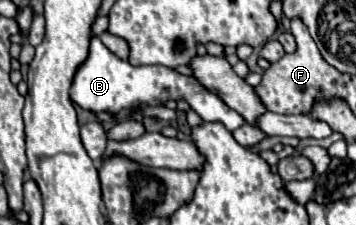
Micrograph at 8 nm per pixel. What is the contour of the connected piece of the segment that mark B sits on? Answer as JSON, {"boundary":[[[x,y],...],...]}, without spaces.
{"boundary":[[[92,36],[90,40],[90,52],[88,58],[78,66],[72,88],[70,88],[70,98],[76,102],[80,108],[90,110],[90,112],[120,112],[136,104],[164,104],[166,100],[180,100],[184,98],[192,110],[200,114],[202,120],[206,122],[222,122],[230,132],[240,128],[246,120],[232,108],[226,108],[218,96],[206,92],[200,88],[200,84],[192,76],[182,76],[174,72],[172,68],[166,66],[132,66],[130,62],[120,60],[116,54],[112,54],[98,36]]]}

